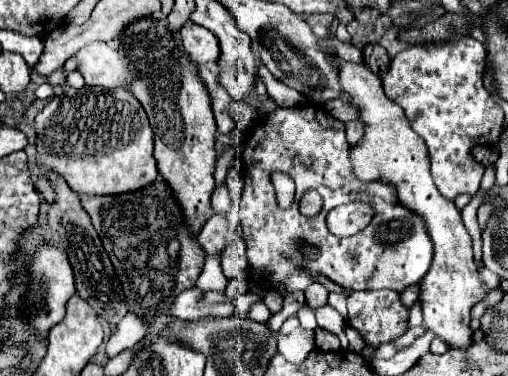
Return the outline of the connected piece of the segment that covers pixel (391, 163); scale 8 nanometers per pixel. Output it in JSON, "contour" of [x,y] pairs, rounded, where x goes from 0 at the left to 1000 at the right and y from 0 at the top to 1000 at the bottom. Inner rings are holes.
{"contour":[[[663,162],[663,178],[671,247],[687,258],[687,279],[703,290],[703,316],[715,327],[715,364],[687,396],[687,428],[699,471],[719,487],[750,481],[758,492],[778,497],[785,545],[833,582],[841,625],[852,646],[848,715],[825,747],[833,864],[892,928],[923,923],[923,827],[935,806],[955,795],[963,769],[951,763],[935,726],[927,630],[907,588],[907,561],[856,497],[841,386],[833,364],[825,364],[809,343],[809,327],[801,322],[793,290],[778,269],[758,258],[750,210],[730,194],[715,168]]]}

